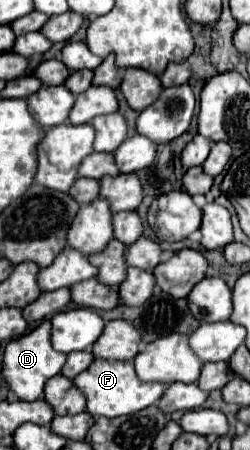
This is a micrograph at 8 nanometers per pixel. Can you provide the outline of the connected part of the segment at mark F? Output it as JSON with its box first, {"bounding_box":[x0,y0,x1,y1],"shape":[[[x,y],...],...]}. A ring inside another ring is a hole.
{"bounding_box":[74,360,166,418],"shape":[[[94,360],[88,370],[84,370],[82,374],[78,374],[78,378],[74,378],[74,384],[86,394],[86,400],[88,400],[86,410],[90,414],[94,414],[94,418],[100,418],[100,416],[116,418],[116,416],[124,416],[124,414],[134,414],[138,410],[144,410],[144,408],[156,404],[166,390],[166,384],[142,382],[134,372],[132,360],[124,360],[124,362]]]}

